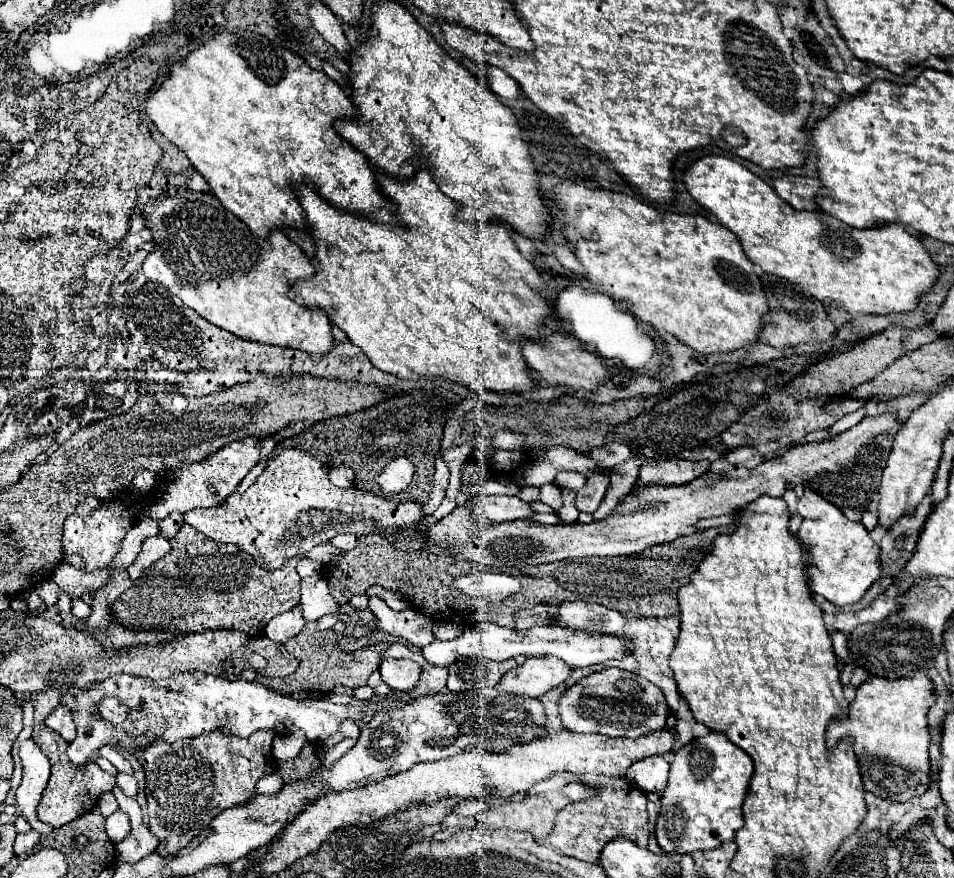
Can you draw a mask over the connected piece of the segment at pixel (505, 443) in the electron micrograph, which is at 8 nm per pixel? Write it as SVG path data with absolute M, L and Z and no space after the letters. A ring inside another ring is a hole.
M499 431L493 439L493 447L497 449L517 449L521 447L521 443L525 443L525 435L509 433L509 431Z

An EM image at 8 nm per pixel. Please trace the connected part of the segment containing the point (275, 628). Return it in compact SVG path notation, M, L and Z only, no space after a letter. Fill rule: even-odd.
M293 607L287 613L277 615L269 625L267 625L267 637L275 643L285 643L291 637L295 637L305 625L305 619L301 615L301 607Z

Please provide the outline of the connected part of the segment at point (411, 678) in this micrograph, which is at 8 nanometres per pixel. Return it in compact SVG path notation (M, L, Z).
M383 659L381 679L395 691L411 691L421 677L421 667L411 659Z

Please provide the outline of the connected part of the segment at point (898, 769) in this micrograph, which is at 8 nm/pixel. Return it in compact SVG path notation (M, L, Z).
M925 673L899 679L869 679L857 689L857 697L849 707L847 719L833 719L829 723L827 743L833 747L841 735L853 735L854 751L861 772L865 772L867 791L881 799L905 803L923 795L931 785L929 749L933 741L929 735L927 713L933 703L935 687Z

